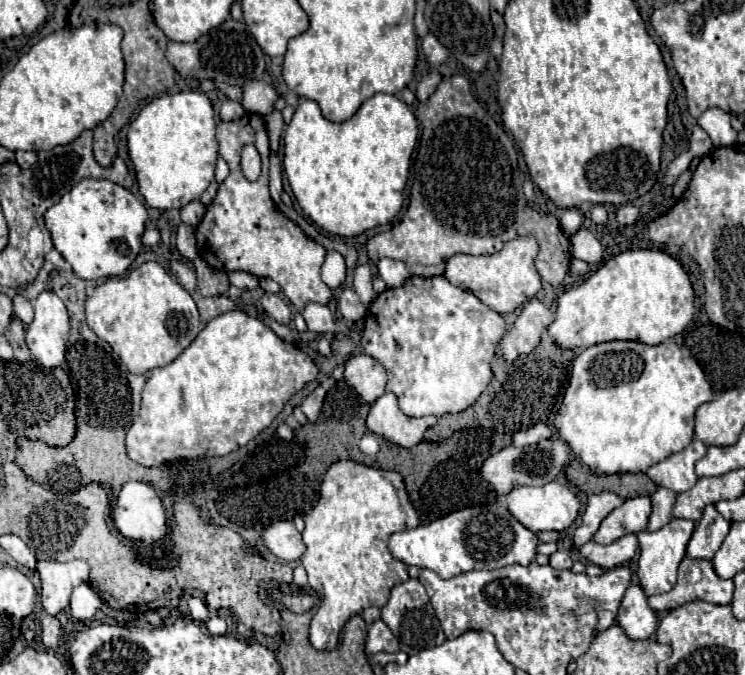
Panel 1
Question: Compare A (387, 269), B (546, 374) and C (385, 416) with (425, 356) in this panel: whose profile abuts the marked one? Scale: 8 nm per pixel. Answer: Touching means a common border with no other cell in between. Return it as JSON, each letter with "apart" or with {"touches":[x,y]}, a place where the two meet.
{"A":{"touches":[400,284]},"B":{"touches":[492,376]},"C":{"touches":[403,411]}}

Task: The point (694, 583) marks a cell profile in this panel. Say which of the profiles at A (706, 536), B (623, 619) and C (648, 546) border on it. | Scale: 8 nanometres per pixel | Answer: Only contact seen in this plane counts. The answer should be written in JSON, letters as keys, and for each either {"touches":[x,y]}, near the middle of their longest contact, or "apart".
{"A":{"touches":[698,558]},"B":{"touches":[652,607]},"C":{"touches":[675,581]}}

